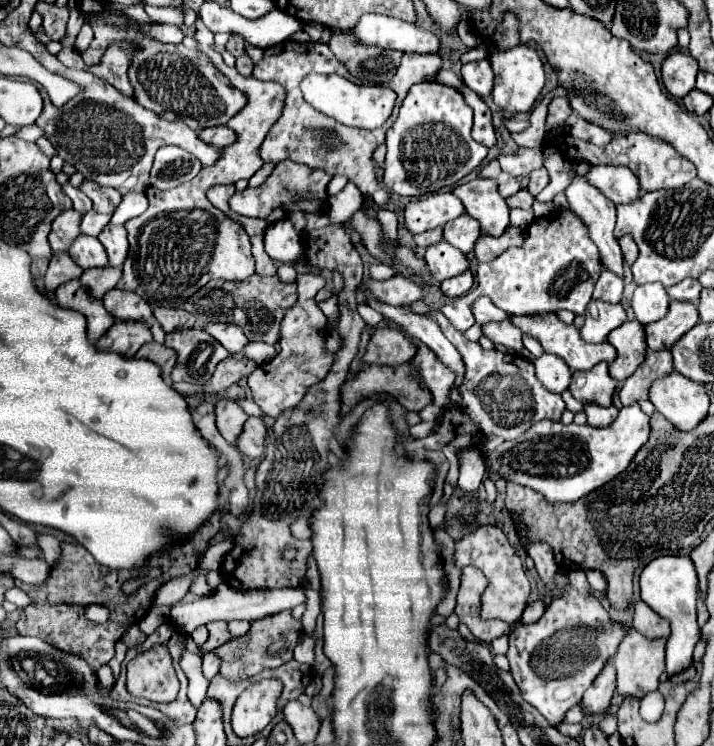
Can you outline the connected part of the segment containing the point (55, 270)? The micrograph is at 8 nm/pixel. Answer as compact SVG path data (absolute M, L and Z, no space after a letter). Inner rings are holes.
M54 252L44 276L44 286L48 292L56 292L60 284L78 280L80 276L82 276L82 268L66 252Z

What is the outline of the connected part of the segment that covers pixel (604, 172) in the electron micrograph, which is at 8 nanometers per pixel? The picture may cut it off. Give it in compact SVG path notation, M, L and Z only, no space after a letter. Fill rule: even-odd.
M590 166L584 178L596 186L614 204L624 204L640 198L638 178L626 166ZM618 174L618 176L614 176Z

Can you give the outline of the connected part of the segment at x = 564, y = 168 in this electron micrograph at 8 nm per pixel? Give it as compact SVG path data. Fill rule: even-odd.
M552 148L546 150L546 164L544 164L544 166L546 166L548 174L550 174L550 182L548 182L548 186L536 196L536 200L540 200L540 202L550 202L558 192L564 192L564 190L566 190L566 186L570 184L570 178L576 176L578 172L576 172L574 164L566 162L566 160L562 158L562 154L556 152L556 150L552 150Z

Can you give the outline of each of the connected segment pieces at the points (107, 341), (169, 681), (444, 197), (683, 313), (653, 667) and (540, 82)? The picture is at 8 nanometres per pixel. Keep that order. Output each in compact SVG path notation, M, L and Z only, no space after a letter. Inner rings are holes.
M114 322L114 326L94 344L102 352L116 352L124 358L132 358L138 348L146 342L152 342L150 328L144 322Z
M156 644L128 662L128 692L152 702L170 702L180 688L172 656L164 644Z
M452 192L428 194L422 198L414 198L404 210L406 228L416 234L424 230L432 230L436 226L444 226L446 222L464 214L462 202Z
M670 302L668 314L646 326L646 342L650 350L670 350L694 324L698 322L698 310L690 302Z
M632 626L626 632L626 638L618 646L618 652L614 656L616 666L616 686L618 692L624 696L638 696L644 698L646 692L652 692L658 688L658 678L666 668L666 638L646 638L638 630L632 630Z
M516 46L504 52L494 52L490 54L490 64L496 74L494 90L492 90L494 104L504 112L512 112L512 114L528 112L544 88L544 68L536 50L532 46Z

